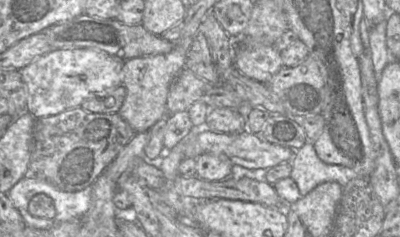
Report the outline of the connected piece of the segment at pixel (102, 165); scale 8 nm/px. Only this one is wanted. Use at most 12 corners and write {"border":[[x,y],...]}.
{"border":[[81,107],[37,118],[25,178],[91,186],[137,133]]}

